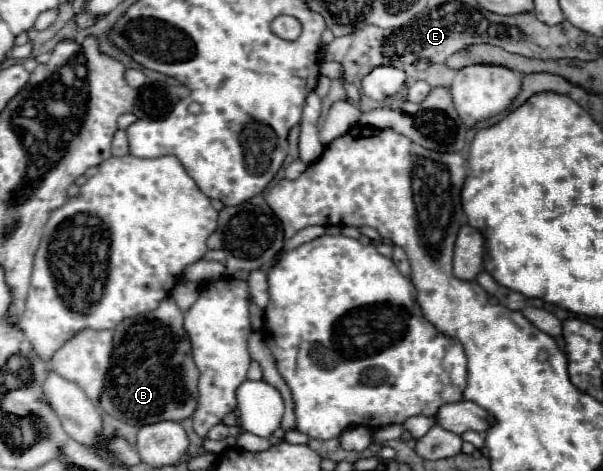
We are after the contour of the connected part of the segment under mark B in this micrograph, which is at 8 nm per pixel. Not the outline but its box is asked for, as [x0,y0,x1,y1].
[99,297,199,427]

